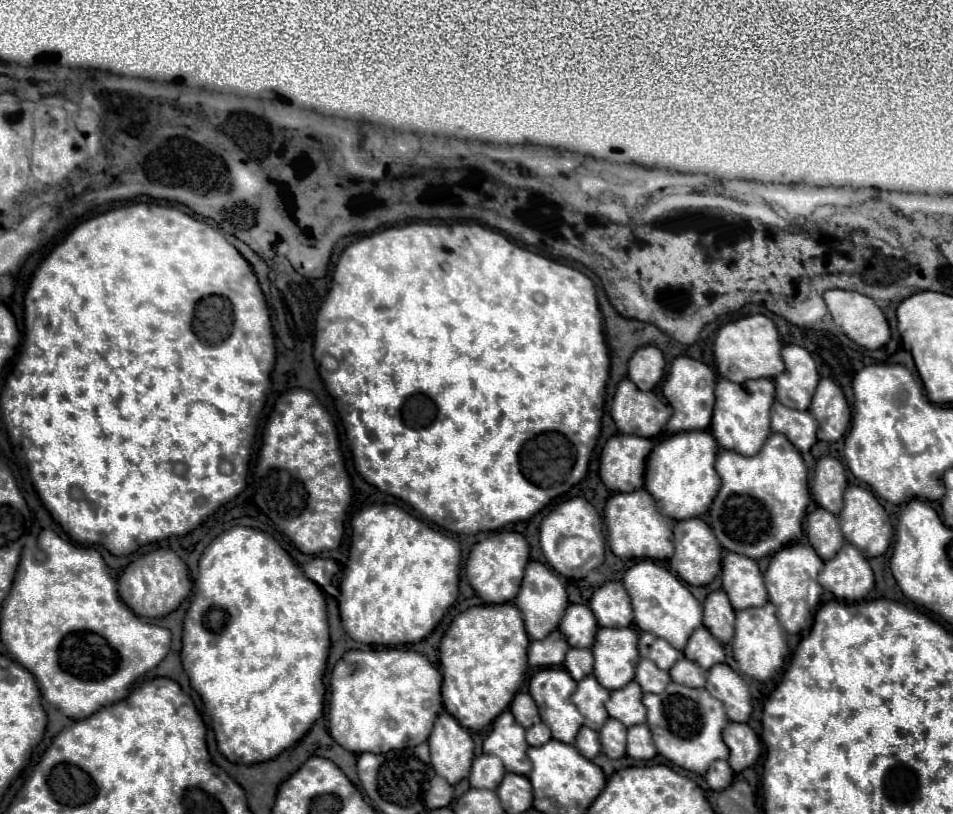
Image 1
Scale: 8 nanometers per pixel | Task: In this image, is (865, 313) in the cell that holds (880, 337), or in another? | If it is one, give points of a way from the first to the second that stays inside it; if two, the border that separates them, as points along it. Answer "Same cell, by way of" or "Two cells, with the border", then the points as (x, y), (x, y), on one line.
Same cell, by way of (880, 335)

